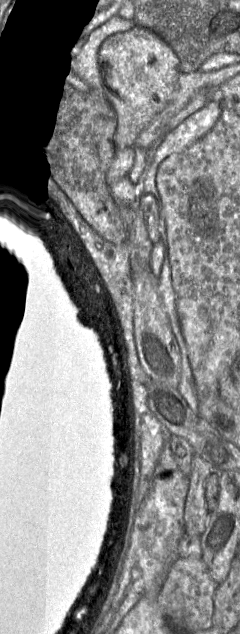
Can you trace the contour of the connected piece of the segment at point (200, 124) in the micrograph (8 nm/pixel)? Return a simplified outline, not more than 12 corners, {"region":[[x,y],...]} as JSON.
{"region":[[209,100],[162,138],[140,192],[159,202],[161,162],[203,138],[216,124],[221,103]]}

